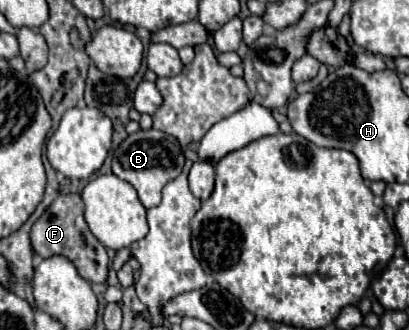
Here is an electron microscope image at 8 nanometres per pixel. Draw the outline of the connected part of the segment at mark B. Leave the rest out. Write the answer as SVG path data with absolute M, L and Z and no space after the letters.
M156 129L138 131L128 135L114 151L112 151L112 173L128 183L138 191L138 197L146 209L156 207L162 201L162 187L176 179L184 165L184 153L174 137L160 133Z

